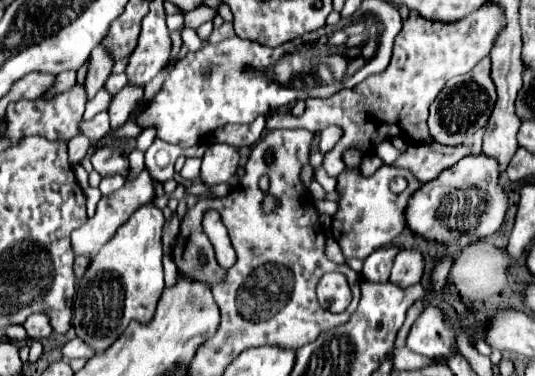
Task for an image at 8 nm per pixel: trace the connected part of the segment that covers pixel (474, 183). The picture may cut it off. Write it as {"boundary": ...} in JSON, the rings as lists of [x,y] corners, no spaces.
{"boundary":[[[469,154],[413,192],[405,208],[405,224],[417,238],[445,246],[459,242],[459,248],[465,248],[475,240],[495,234],[505,220],[507,208],[509,200],[501,186],[497,160],[485,154]]]}

